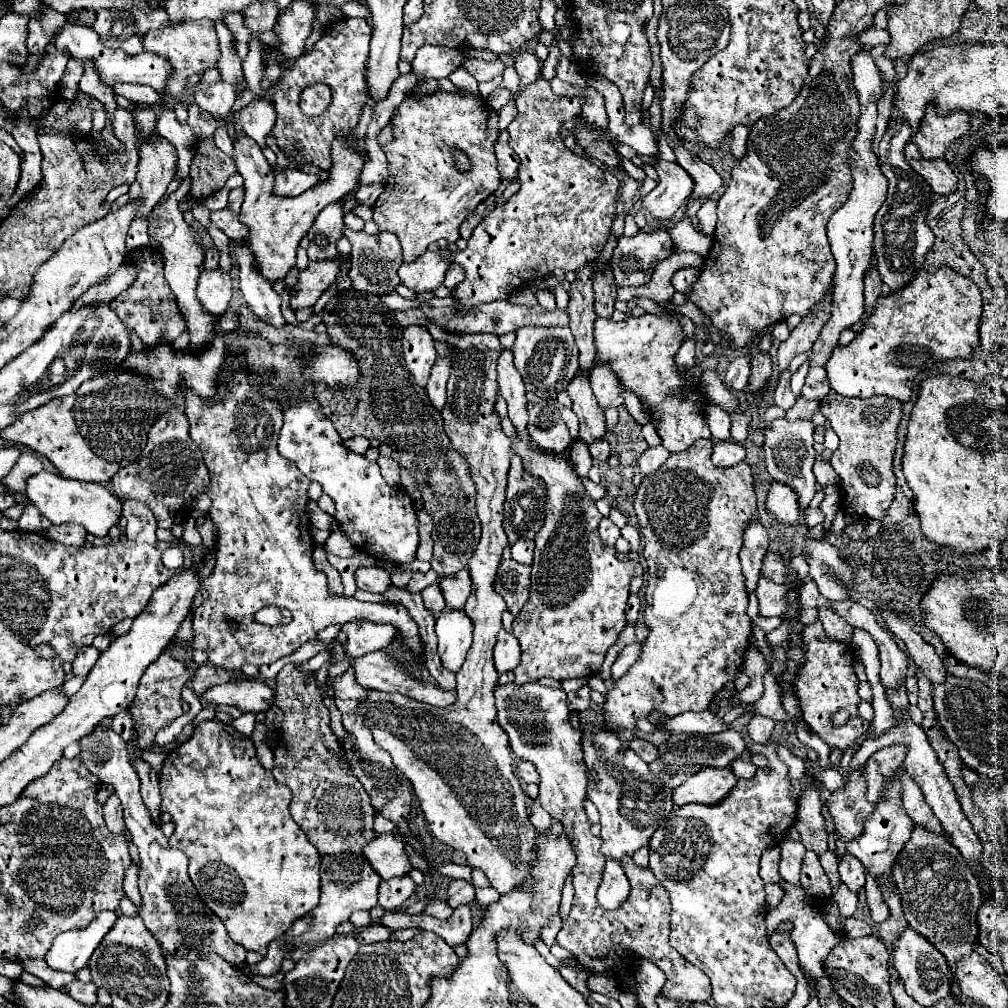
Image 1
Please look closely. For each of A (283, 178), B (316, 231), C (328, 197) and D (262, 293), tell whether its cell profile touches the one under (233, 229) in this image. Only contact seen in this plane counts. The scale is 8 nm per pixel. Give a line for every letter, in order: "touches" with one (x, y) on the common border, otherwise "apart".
A: apart
B: apart
C: touches (243, 225)
D: touches (238, 239)

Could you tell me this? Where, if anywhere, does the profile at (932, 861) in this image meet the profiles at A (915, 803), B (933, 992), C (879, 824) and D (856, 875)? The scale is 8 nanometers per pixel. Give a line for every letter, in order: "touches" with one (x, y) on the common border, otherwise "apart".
A: touches (932, 830)
B: touches (932, 944)
C: touches (901, 850)
D: apart

